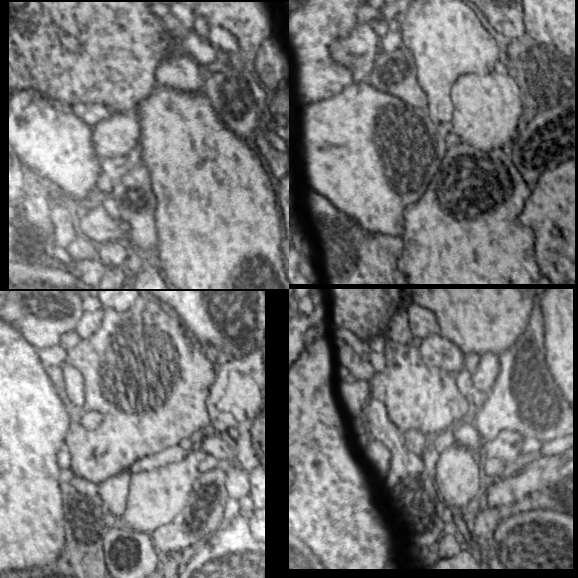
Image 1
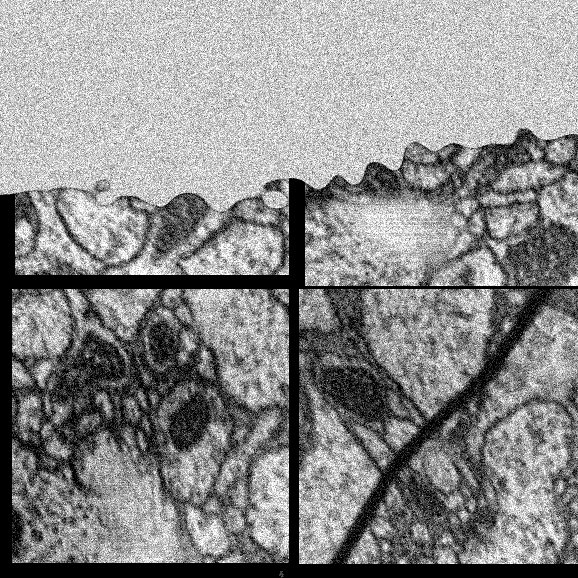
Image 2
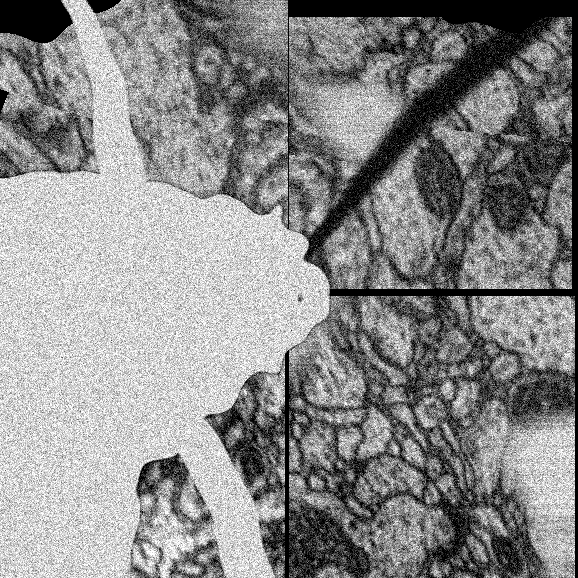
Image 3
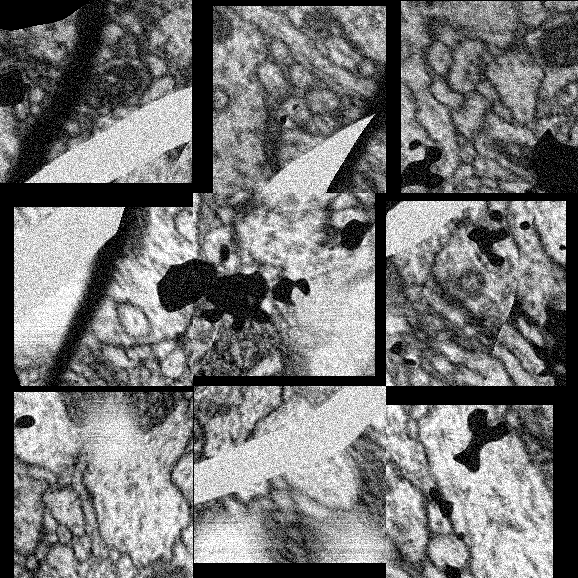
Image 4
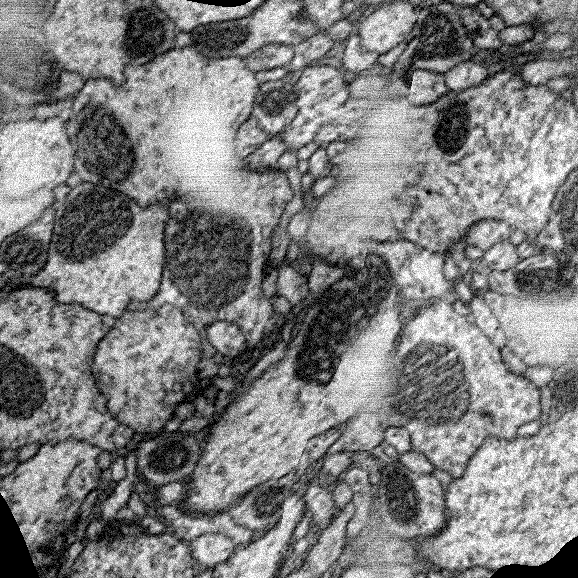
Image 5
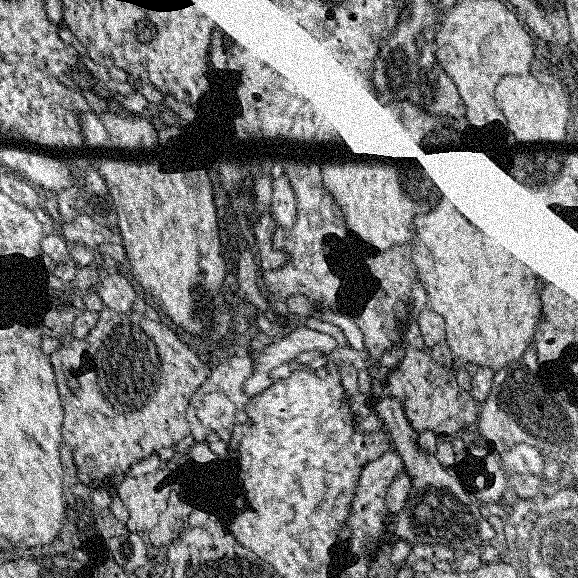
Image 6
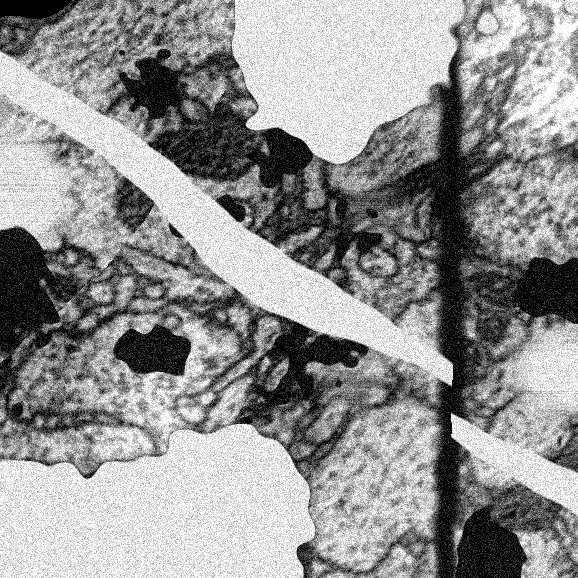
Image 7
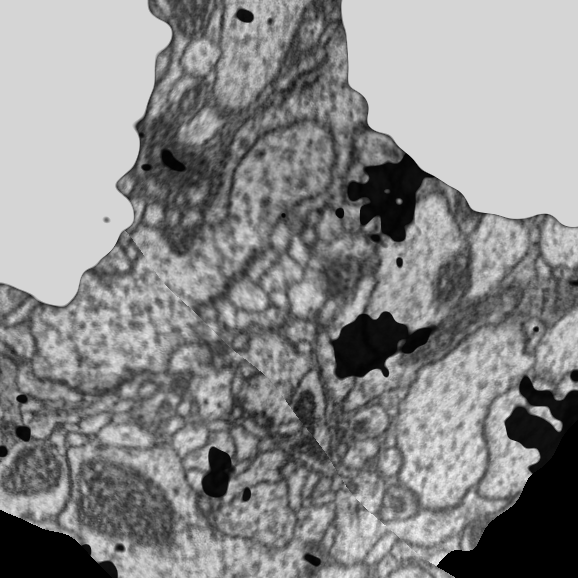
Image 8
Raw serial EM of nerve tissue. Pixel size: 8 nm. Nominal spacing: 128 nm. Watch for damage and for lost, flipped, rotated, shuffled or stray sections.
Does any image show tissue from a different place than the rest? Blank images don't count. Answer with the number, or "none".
none

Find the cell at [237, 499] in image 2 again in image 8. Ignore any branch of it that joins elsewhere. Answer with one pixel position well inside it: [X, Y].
[384, 568]

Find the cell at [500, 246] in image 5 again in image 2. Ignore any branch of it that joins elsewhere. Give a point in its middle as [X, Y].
[560, 151]

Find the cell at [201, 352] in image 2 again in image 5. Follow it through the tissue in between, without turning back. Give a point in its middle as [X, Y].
[269, 57]

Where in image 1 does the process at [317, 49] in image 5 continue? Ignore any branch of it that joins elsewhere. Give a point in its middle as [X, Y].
[464, 382]

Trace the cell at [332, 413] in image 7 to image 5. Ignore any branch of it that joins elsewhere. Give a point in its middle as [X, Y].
[249, 136]

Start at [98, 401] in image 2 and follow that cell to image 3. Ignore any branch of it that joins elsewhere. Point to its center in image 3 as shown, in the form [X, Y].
[412, 453]

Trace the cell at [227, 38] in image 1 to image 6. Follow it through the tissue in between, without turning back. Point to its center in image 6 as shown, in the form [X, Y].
[182, 110]

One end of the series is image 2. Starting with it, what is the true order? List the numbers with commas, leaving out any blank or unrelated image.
2, 8, 3, 4, 7, 6, 1, 5

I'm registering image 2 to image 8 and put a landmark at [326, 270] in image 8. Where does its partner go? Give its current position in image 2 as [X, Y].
[20, 213]

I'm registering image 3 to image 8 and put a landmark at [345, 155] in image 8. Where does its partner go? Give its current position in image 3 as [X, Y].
[333, 170]

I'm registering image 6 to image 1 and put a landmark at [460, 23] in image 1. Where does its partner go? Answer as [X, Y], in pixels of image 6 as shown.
[502, 21]

